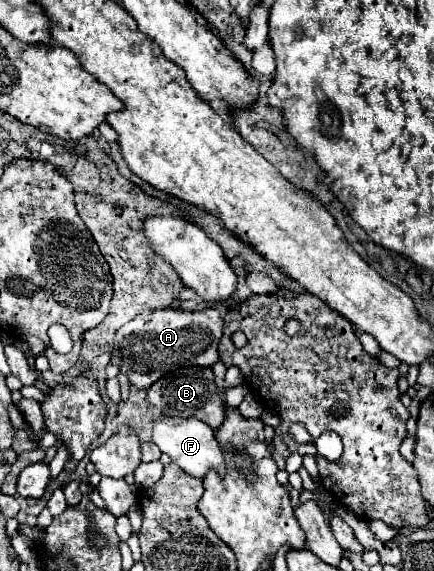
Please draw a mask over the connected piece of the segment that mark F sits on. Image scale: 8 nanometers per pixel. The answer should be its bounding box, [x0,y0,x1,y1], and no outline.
[152,416,224,478]

